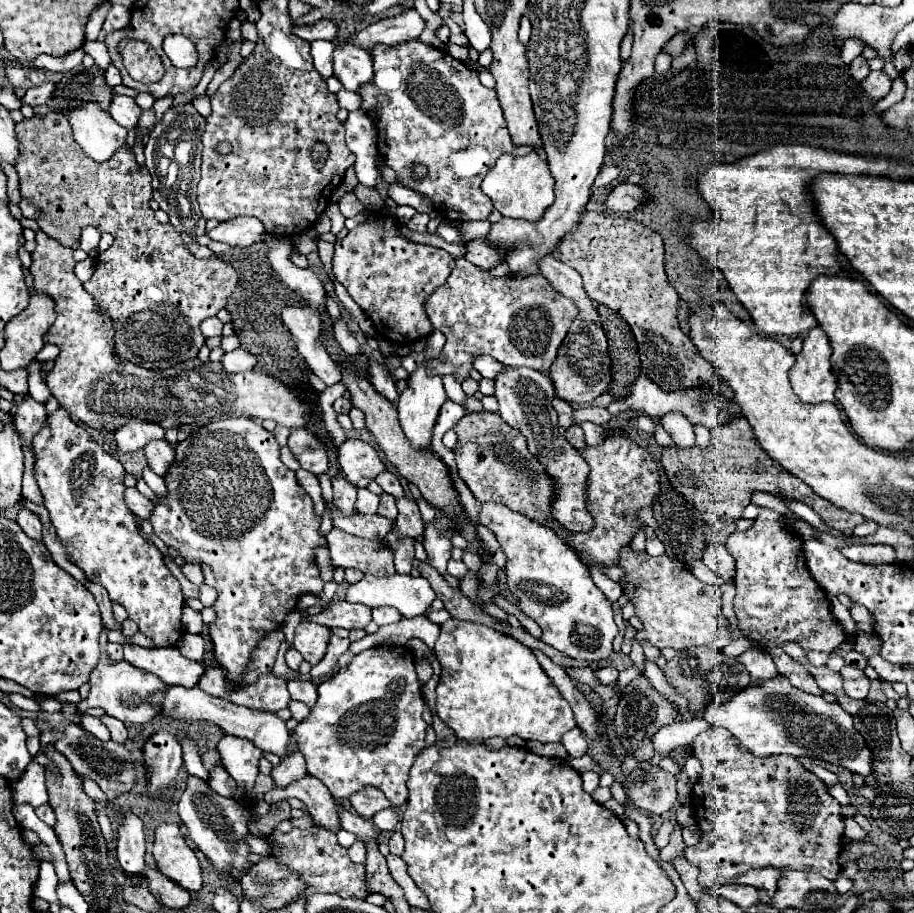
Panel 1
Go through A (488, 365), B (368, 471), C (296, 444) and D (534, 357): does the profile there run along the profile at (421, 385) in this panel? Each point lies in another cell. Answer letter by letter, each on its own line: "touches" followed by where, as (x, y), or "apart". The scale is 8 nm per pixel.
A: apart
B: apart
C: apart
D: touches (428, 374)

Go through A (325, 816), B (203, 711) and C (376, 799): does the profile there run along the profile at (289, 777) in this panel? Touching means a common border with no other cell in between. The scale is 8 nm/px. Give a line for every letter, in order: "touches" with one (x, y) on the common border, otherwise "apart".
A: touches (291, 783)
B: touches (289, 748)
C: apart

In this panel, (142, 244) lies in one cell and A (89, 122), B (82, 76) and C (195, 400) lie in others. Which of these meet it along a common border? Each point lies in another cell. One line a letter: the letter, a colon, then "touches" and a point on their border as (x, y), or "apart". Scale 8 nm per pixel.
A: touches (81, 147)
B: touches (57, 111)
C: touches (114, 338)

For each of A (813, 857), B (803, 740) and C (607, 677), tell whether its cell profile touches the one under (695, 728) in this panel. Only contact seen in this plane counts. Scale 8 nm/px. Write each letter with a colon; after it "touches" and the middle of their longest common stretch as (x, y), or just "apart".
A: touches (700, 733)
B: touches (704, 720)
C: apart

